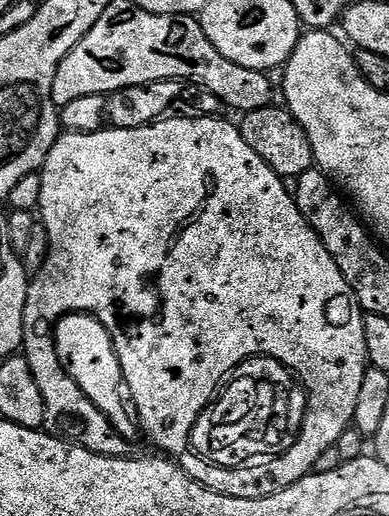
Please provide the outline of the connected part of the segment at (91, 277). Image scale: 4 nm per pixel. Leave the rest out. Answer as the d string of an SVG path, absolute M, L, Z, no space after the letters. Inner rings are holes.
M174 116L168 120L156 120L154 124L147 124L144 128L121 130L107 126L102 132L64 131L60 135L49 150L41 169L43 185L37 212L41 217L41 223L47 228L49 247L47 261L43 264L41 271L34 273L27 290L23 315L22 351L33 370L33 378L37 378L37 390L41 390L48 421L54 422L57 418L65 418L65 428L62 428L58 435L78 444L81 448L87 448L102 456L127 456L129 450L126 448L128 445L125 440L119 436L116 427L105 416L104 411L82 393L81 386L77 386L77 382L67 378L71 370L69 366L60 367L58 357L61 350L57 350L56 344L53 344L57 338L55 336L57 328L67 318L87 316L95 320L103 328L109 344L117 346L117 358L120 360L123 371L125 392L133 405L138 427L151 435L152 442L159 447L156 449L174 460L179 467L184 468L197 483L226 496L252 500L253 498L269 498L269 494L277 494L301 482L301 478L314 472L314 463L317 458L325 450L335 446L343 432L352 427L357 394L361 391L361 382L365 378L369 365L365 350L365 326L363 325L365 313L363 307L359 305L359 300L353 294L349 282L345 282L337 262L333 262L329 250L325 250L321 238L312 230L307 219L301 214L301 210L295 205L295 198L290 197L282 186L282 176L278 176L260 158L257 150L253 150L253 146L245 142L242 131L236 125L234 128L229 121L223 119L219 116L206 116L205 118ZM254 356L268 356L269 359L276 360L277 363L284 364L287 368L292 368L299 375L298 383L308 390L335 388L336 394L339 395L339 412L308 411L305 422L298 429L297 439L291 447L283 451L281 458L273 458L273 462L263 464L263 468L251 472L223 472L209 469L207 464L199 464L197 456L189 450L189 434L193 434L193 426L201 419L203 411L209 407L216 399L217 393L224 387L223 379L238 364L243 364L246 360L253 359Z

